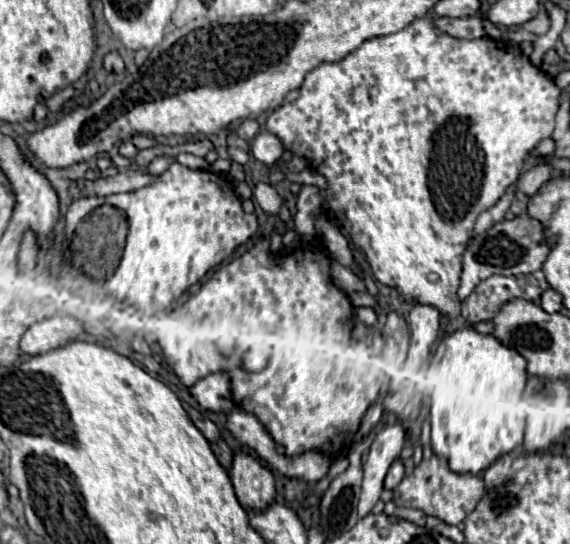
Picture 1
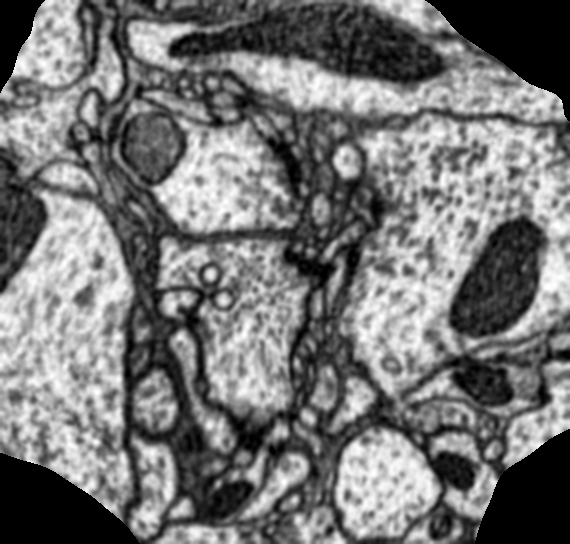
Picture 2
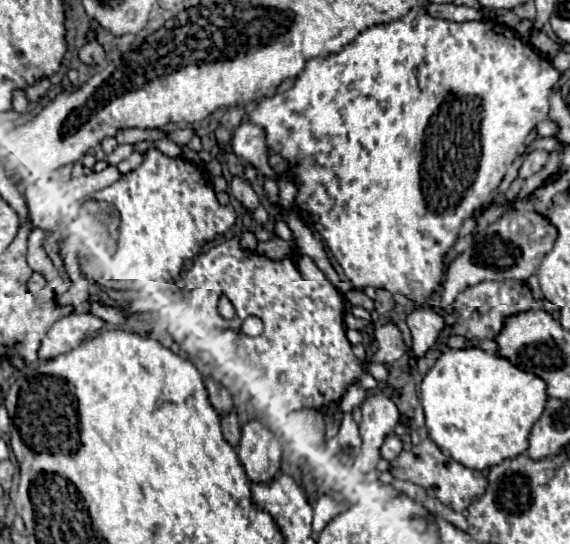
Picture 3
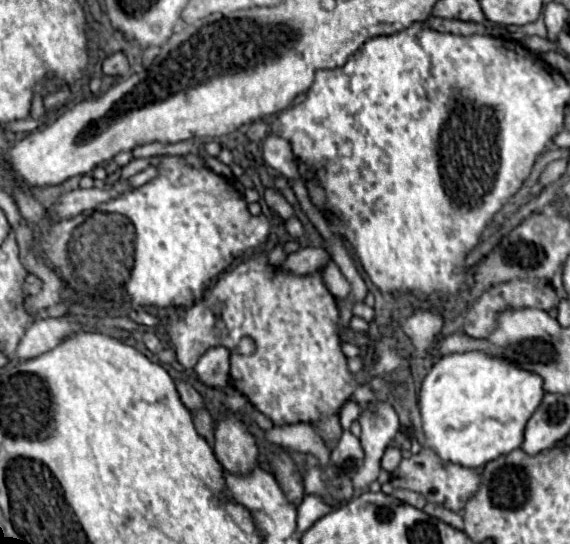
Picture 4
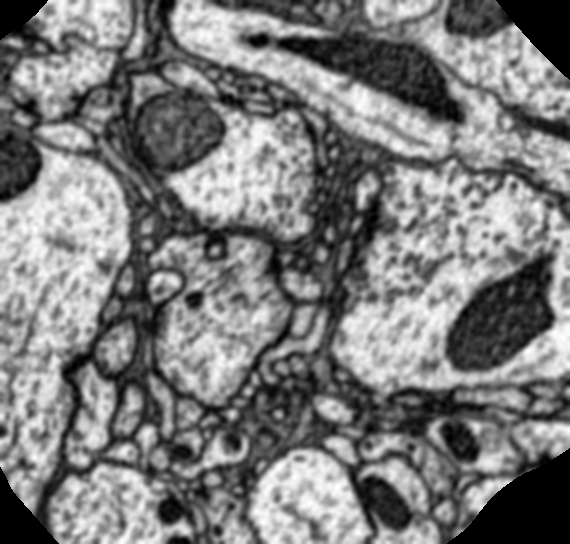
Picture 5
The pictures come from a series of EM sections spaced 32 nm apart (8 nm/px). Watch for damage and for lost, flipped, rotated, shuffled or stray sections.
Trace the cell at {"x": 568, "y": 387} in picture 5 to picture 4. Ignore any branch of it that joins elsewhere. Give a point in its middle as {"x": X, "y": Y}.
{"x": 568, "y": 139}

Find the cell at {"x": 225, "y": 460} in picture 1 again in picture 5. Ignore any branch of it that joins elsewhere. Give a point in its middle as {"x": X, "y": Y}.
{"x": 115, "y": 304}

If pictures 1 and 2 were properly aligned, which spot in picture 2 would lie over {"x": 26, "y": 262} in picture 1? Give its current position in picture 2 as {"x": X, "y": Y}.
{"x": 88, "y": 118}

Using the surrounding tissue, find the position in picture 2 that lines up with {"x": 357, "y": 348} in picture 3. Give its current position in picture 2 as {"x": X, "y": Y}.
{"x": 294, "y": 376}

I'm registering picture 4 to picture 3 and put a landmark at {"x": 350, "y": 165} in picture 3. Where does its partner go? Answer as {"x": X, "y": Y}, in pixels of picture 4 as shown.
{"x": 372, "y": 167}

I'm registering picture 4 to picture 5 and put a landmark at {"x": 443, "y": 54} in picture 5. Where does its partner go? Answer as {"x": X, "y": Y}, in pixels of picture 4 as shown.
{"x": 232, "y": 1}

